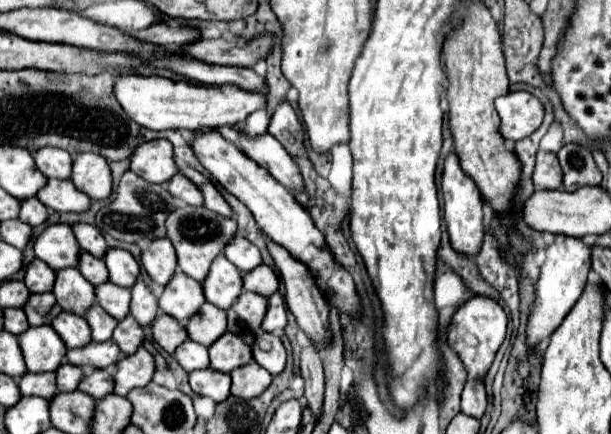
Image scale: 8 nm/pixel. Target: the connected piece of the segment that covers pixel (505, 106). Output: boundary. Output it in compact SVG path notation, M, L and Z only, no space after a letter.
M514 91L496 99L500 115L500 131L508 141L520 141L530 137L544 119L544 105L538 97L528 91Z

